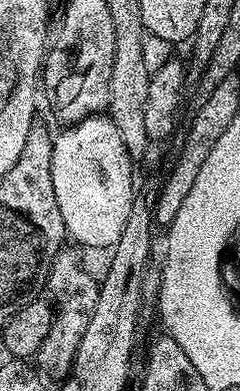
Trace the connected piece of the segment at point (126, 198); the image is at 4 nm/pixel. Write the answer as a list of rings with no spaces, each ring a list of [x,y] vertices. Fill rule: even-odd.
[[[90,114],[68,125],[53,140],[53,148],[49,152],[49,173],[55,189],[56,205],[59,206],[68,237],[83,246],[91,248],[111,248],[120,243],[121,234],[129,218],[133,216],[133,184],[134,161],[130,159],[128,150],[124,148],[123,139],[112,124],[108,115]]]

